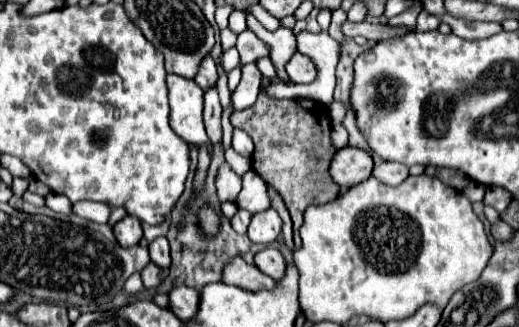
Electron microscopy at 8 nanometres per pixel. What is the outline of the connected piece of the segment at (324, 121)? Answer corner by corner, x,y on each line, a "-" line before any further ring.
260,94
254,106
233,112
230,122
254,140
252,170
282,196
294,222
294,244
300,248
302,242
298,230
302,226
302,212
310,204
330,202
340,190
328,174
334,146
330,142
330,118
326,106
320,104
320,108
316,108
316,102
308,98
276,100

